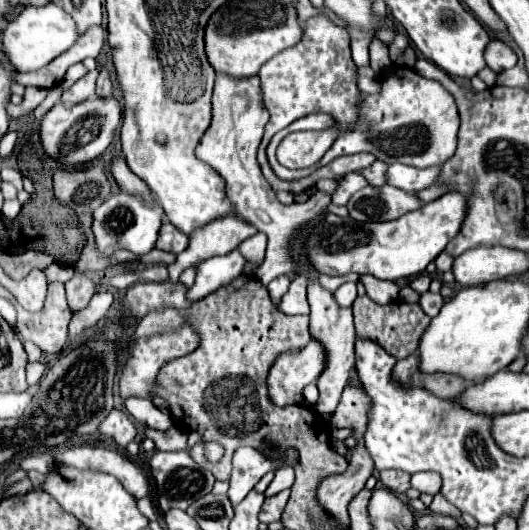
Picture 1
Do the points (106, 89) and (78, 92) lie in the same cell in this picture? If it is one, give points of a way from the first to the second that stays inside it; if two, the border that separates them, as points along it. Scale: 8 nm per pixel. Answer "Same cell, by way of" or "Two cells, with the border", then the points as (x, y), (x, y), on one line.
Two cells, with the border (95, 98), (95, 88), (96, 81), (99, 75), (99, 70)

